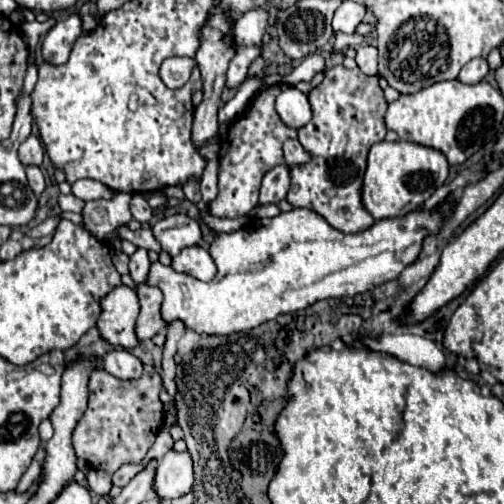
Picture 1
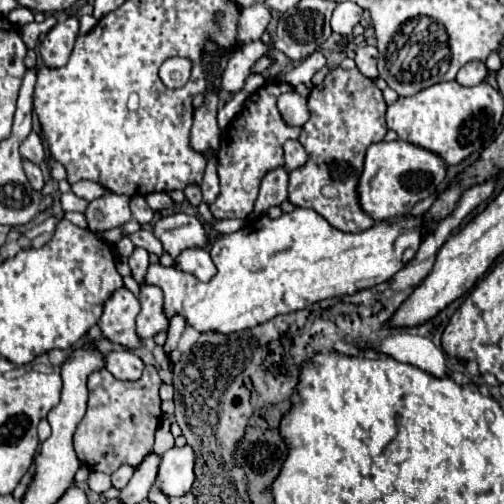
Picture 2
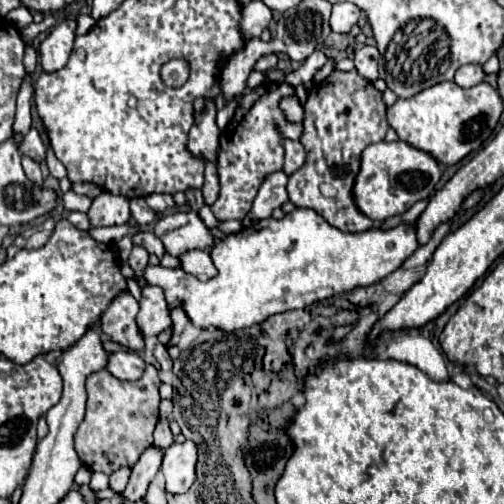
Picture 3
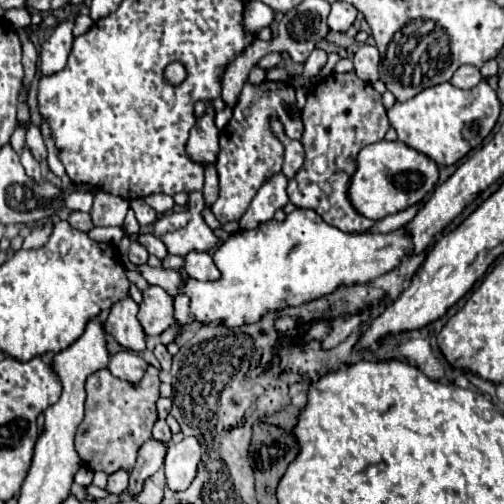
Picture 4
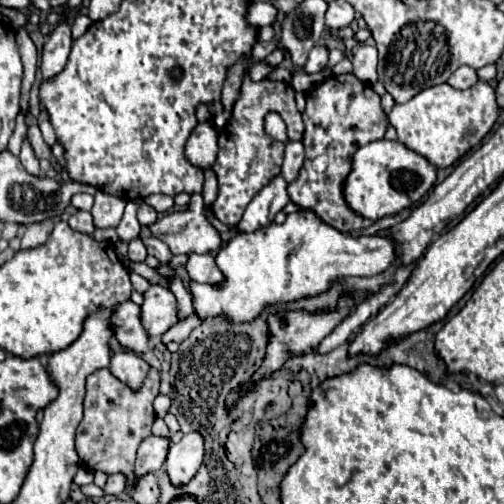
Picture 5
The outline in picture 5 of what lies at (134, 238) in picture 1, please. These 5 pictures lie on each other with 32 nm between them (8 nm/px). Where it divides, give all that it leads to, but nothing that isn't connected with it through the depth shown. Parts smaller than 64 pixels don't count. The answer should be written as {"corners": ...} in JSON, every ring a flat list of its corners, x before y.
{"corners":[[150,236,150,238,146,238,146,240,144,240,144,246,148,248,148,254,150,254,150,256,158,258,158,262,170,264,170,260,172,260,172,252,170,252,170,248,168,248,162,240,158,240,158,238]]}

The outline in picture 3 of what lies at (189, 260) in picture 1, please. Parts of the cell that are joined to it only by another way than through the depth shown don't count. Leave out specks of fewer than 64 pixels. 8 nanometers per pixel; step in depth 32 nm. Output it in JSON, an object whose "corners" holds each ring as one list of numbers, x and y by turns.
{"corners":[[190,250,184,256,180,256,180,260,182,260,182,270,196,276,198,280,210,280,218,274,206,250]]}

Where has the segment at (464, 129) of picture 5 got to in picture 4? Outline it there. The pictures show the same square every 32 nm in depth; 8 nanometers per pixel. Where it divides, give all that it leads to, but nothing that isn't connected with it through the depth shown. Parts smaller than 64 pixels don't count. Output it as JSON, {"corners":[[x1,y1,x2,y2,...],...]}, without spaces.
{"corners":[[486,80,470,90,460,90,450,82,432,86,406,102,396,102,388,110,390,126,396,128,398,140,434,160,438,166,452,166,470,150,478,148,492,132,502,104]]}

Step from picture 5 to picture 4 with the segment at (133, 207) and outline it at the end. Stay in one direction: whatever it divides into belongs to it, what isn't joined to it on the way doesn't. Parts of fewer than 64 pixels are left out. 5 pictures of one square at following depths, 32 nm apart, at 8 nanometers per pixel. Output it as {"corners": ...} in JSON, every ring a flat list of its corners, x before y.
{"corners":[[128,208,128,214,126,214,126,218,122,226,124,228,125,237,135,238,139,234,140,226,136,220,136,216,134,216,134,212,132,212,132,208]]}

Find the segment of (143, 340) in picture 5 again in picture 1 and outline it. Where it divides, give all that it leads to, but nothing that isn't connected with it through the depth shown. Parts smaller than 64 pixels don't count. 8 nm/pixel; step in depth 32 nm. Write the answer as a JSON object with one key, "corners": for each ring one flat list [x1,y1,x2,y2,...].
{"corners":[[122,284,114,288,102,300,100,306,102,306,102,314,98,318,98,330,102,338,126,350,136,348,140,344,140,340,136,340,136,334,134,334,134,322,140,312,136,292]]}

